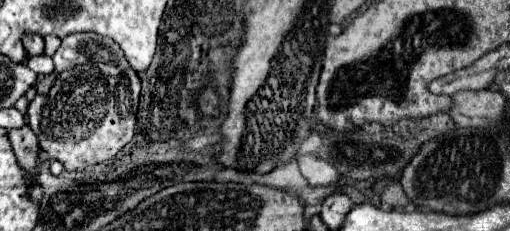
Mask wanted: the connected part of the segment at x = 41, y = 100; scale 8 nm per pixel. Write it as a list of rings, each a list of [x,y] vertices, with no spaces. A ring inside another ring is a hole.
[[[74,33],[62,39],[52,59],[54,71],[38,81],[38,93],[26,113],[40,149],[48,159],[60,161],[66,171],[80,171],[116,157],[134,137],[142,87],[120,45],[98,33]]]

